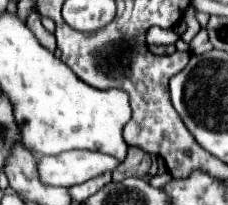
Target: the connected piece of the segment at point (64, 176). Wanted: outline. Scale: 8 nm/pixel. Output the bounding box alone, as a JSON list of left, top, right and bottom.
[37,149,121,187]

